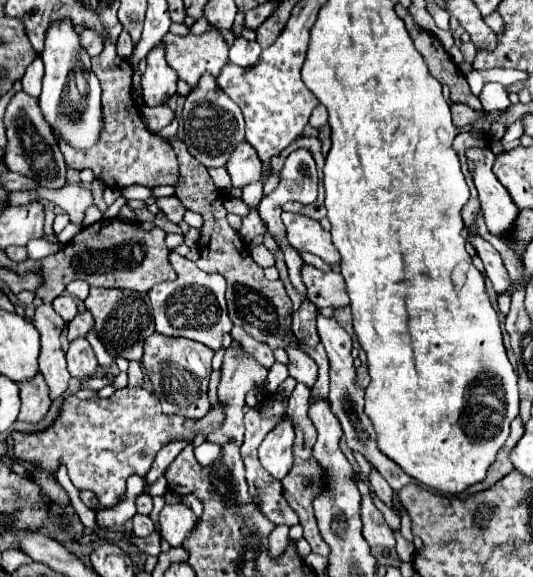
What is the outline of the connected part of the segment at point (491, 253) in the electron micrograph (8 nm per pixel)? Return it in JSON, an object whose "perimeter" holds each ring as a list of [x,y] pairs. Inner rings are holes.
{"perimeter":[[[465,226],[465,230],[467,230],[467,242],[475,248],[477,256],[479,256],[479,258],[483,260],[483,264],[485,264],[485,276],[491,280],[493,290],[495,290],[497,294],[505,292],[505,290],[509,288],[511,280],[509,280],[509,274],[507,274],[507,270],[505,270],[505,266],[503,266],[503,262],[501,262],[499,252],[497,252],[487,240],[483,240],[483,238],[477,236],[477,234],[473,234],[467,226]]]}

